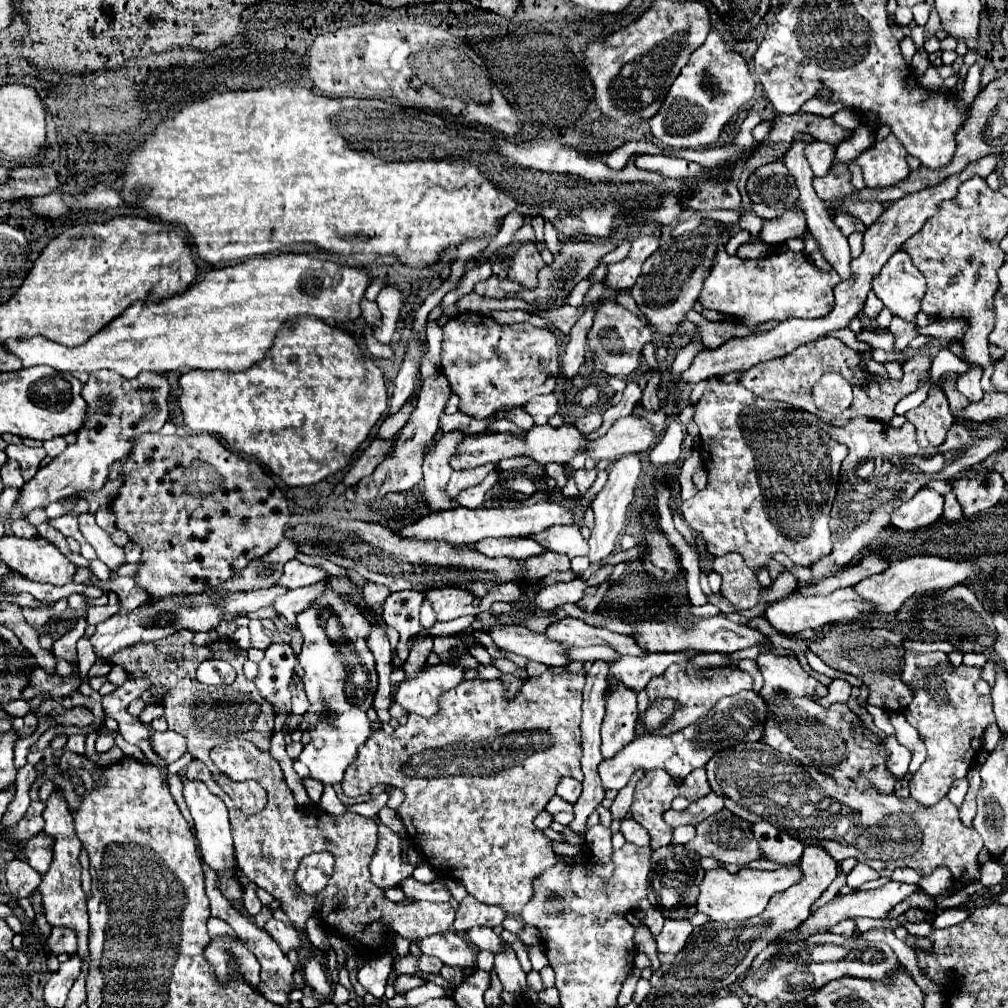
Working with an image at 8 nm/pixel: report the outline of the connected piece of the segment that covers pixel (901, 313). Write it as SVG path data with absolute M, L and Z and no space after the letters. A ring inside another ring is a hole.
M898 249L872 279L872 289L894 315L914 321L916 313L920 311L926 281L924 275L912 265L908 253Z

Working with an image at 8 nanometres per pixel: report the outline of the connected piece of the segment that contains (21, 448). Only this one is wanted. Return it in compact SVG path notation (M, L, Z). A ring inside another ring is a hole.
M20 443L20 445L8 445L6 455L20 463L22 477L26 481L30 481L36 475L36 471L40 469L40 461L46 457L46 451L42 447L26 447Z

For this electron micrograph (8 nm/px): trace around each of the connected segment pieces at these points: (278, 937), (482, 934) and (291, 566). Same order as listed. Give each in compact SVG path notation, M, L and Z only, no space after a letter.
M270 917L264 925L266 933L282 947L284 953L288 953L290 949L298 951L300 949L300 937L298 937L298 931L292 927L292 925L286 925L274 917Z
M476 927L476 929L468 929L468 933L464 933L468 943L472 943L476 949L488 949L492 953L498 953L502 947L500 937L488 929L488 927Z
M292 559L284 565L284 575L280 577L280 581L276 581L278 587L286 587L286 589L296 589L296 587L306 587L312 583L318 583L326 577L326 573L320 567L308 567L304 563L300 563L298 559Z

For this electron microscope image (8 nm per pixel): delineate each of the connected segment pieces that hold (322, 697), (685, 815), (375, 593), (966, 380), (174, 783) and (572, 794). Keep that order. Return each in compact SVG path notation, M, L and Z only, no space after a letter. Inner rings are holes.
M324 593L316 605L304 609L296 619L298 629L304 635L298 661L304 669L302 683L310 701L308 711L302 715L310 725L310 743L302 749L298 759L310 769L312 779L322 785L336 785L342 781L346 767L356 761L358 747L372 733L366 711L372 707L378 689L378 673L374 655L366 645L370 623L356 603L344 601L342 597L336 597L336 593Z
M708 793L700 801L692 801L690 807L684 809L684 811L668 809L664 813L664 821L668 825L672 825L672 827L678 827L678 825L698 825L706 817L720 813L722 807L724 807L724 801L716 793Z
M368 583L362 587L362 599L366 603L366 607L370 609L372 617L376 621L382 623L382 605L386 601L386 597L390 595L390 589L384 585L376 585L376 583Z
M968 365L968 369L958 377L958 391L962 395L966 395L972 403L974 401L980 401L984 391L980 387L980 379L982 379L982 369L976 367L976 365Z
M168 773L168 785L170 785L170 793L172 793L172 797L174 797L174 801L176 801L176 805L180 807L180 811L182 811L182 815L192 823L192 817L190 817L190 811L188 811L188 807L186 807L186 803L184 803L183 797L183 782L182 777L180 775L170 775Z
M562 777L556 787L556 795L560 795L564 801L570 801L570 803L576 803L576 799L580 797L580 791L582 791L582 783L572 777Z

